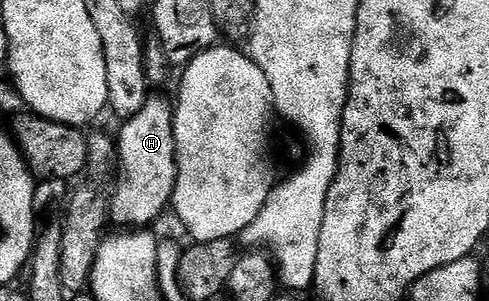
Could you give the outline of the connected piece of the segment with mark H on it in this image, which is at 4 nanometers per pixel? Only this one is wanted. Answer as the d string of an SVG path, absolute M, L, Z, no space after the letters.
M149 95L148 100L129 120L119 125L118 172L122 179L112 195L111 223L124 230L140 230L152 226L172 202L176 189L176 135L174 104L164 96Z

